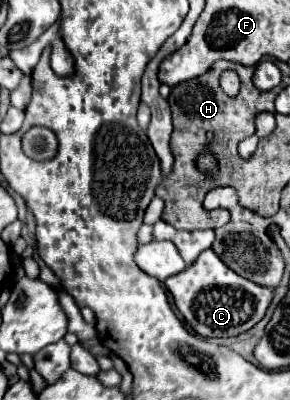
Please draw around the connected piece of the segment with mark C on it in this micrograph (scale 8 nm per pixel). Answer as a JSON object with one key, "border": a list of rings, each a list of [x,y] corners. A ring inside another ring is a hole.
{"border":[[[205,249],[195,263],[191,263],[185,271],[169,277],[165,287],[173,295],[175,307],[187,321],[187,325],[203,337],[233,337],[247,329],[251,329],[257,321],[263,319],[271,299],[273,289],[261,287],[243,279],[235,271],[231,271],[215,253],[213,249]],[[215,291],[227,291],[217,293]]]}

